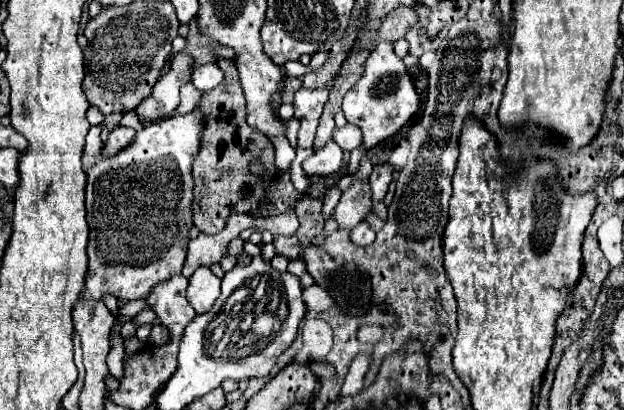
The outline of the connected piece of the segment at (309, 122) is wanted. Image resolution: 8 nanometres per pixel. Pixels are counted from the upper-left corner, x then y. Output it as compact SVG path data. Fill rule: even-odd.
M329 82L329 86L325 90L307 90L301 88L295 92L295 118L301 122L299 128L299 136L297 136L297 148L313 148L313 140L315 140L315 130L319 126L319 118L321 118L321 110L327 102L329 96L329 88L333 82Z

